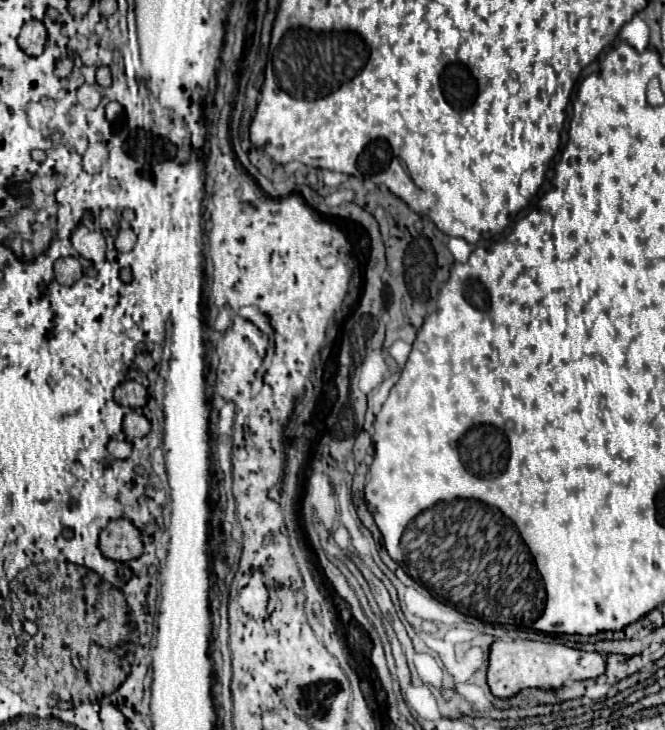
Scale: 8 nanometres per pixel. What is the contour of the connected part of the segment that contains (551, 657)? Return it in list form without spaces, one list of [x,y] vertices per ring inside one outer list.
[[[496,640],[490,644],[488,654],[488,672],[486,682],[490,686],[492,696],[506,700],[514,698],[524,688],[536,690],[558,690],[570,680],[588,680],[598,678],[604,672],[604,658],[596,652],[582,652],[562,644],[546,644],[532,640]]]

